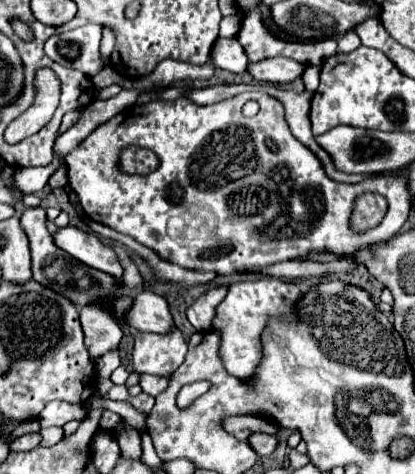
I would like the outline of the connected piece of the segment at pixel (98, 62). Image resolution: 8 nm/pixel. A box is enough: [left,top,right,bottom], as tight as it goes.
[45,23,107,75]

